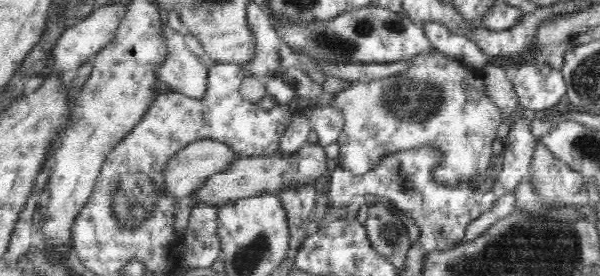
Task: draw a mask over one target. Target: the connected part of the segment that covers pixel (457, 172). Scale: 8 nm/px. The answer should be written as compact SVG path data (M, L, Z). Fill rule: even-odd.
M434 52L430 55L417 54L409 58L406 70L400 75L381 77L368 83L350 83L331 101L331 105L343 114L344 121L343 131L337 141L339 155L335 163L340 163L343 168L355 175L363 175L373 170L379 160L390 153L432 147L439 149L443 156L441 165L433 173L437 183L453 186L488 173L495 156L491 145L497 139L497 129L503 119L501 108L488 94L488 85L483 77L485 75L484 70L467 68L446 54Z

